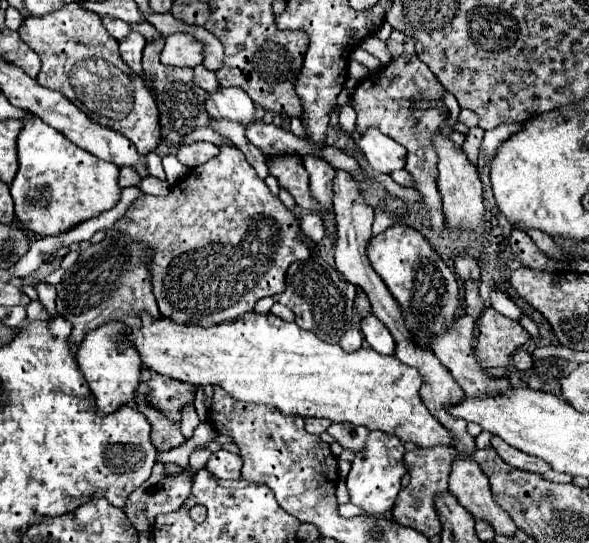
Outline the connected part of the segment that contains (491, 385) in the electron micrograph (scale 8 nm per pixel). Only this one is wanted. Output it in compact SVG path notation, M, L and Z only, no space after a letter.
M467 280L465 282L465 302L466 310L463 316L459 316L455 320L455 328L451 332L445 332L443 336L435 336L431 340L431 348L435 352L435 356L441 360L441 364L451 372L451 376L455 378L455 382L461 386L461 390L467 394L467 396L481 396L481 394L503 394L507 392L513 384L511 384L511 378L509 376L503 376L503 378L489 378L487 376L487 368L483 368L479 362L477 362L477 356L473 352L473 326L475 326L475 320L479 318L479 314L485 310L485 302L480 298L478 294L480 281Z

